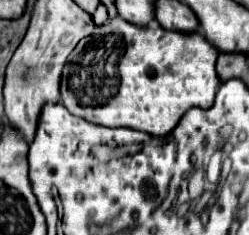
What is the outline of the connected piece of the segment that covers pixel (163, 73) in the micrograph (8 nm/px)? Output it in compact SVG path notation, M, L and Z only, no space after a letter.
M110 17L98 27L98 33L84 37L70 53L60 79L60 99L72 115L82 119L106 127L130 127L150 135L166 135L190 107L210 107L214 103L220 85L216 57L218 49L212 47L204 35L166 31L160 25L138 27L120 17Z

